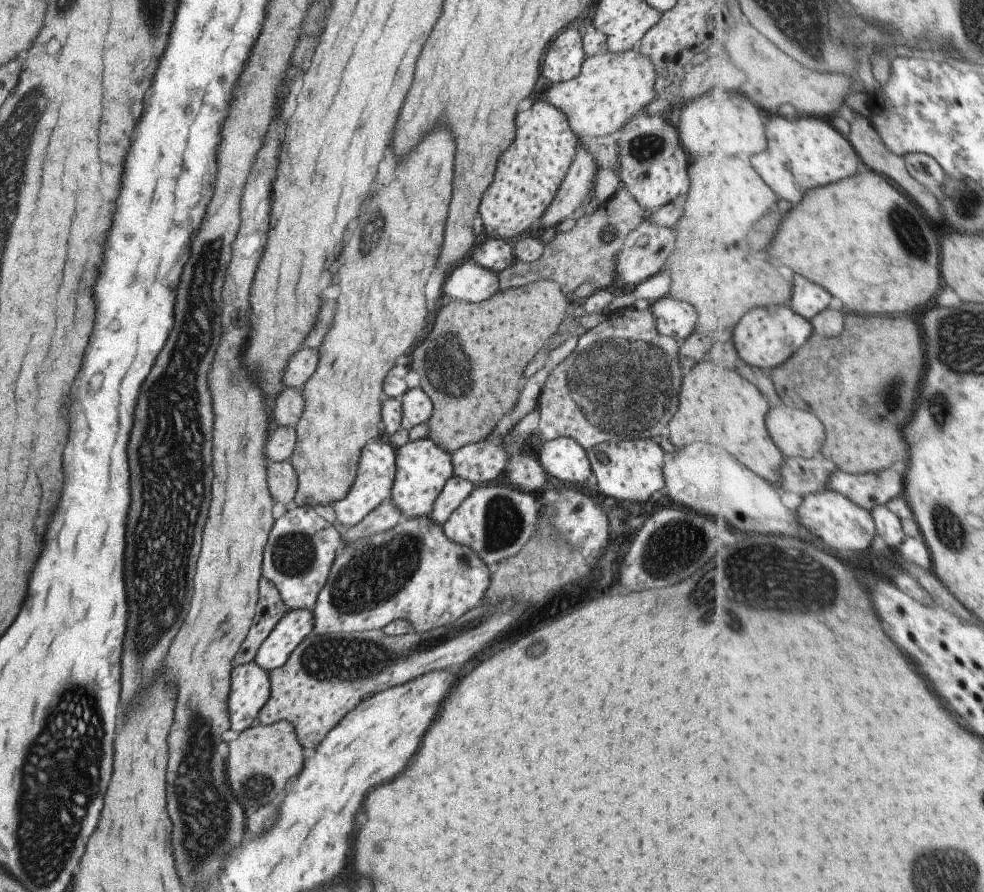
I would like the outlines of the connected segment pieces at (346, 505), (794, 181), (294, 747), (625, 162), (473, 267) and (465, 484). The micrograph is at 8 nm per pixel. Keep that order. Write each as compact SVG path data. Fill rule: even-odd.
M386 438L371 439L363 446L357 463L356 475L347 496L330 504L333 514L335 514L335 520L339 524L347 524L347 526L357 524L378 504L389 498L391 483L395 476L395 449Z
M782 115L773 116L767 124L768 145L765 152L753 155L748 161L763 180L793 206L801 204L807 192L819 186L827 186L857 174L859 156L829 122L821 118L786 120Z
M277 721L269 726L255 723L242 730L227 746L229 756L225 760L225 780L233 798L237 802L241 798L243 812L247 814L281 794L287 780L301 768L302 746L299 746L294 728L287 721Z
M635 114L620 128L616 146L618 159L616 171L620 184L635 198L647 213L659 210L664 204L680 201L689 190L687 166L689 157L683 151L676 128L667 124L658 114Z
M470 259L460 262L443 284L443 294L461 302L479 302L487 296L493 296L497 290L497 272L481 268Z
M452 475L449 477L441 492L433 501L431 514L429 515L431 522L437 524L437 526L442 526L443 522L449 518L449 514L469 496L469 492L473 490L474 486L475 484L471 484L469 480L463 480L459 476Z

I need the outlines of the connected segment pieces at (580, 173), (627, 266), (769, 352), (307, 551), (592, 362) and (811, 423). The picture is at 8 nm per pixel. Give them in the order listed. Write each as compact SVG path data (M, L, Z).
M579 140L575 146L575 156L555 198L551 200L551 206L547 206L547 210L541 214L531 233L538 235L550 226L555 227L564 218L571 217L573 210L589 196L589 190L593 190L597 169L593 156L585 150L584 140Z
M649 216L646 217L632 230L623 241L621 252L615 258L615 286L622 290L643 282L646 278L653 276L659 271L675 248L675 232L673 228L665 226L655 226L649 222Z
M789 306L775 308L753 308L751 316L739 324L735 330L735 344L741 356L741 362L757 366L764 370L777 368L787 360L794 359L795 352L813 336L814 325L804 316L793 312Z
M290 506L281 517L272 522L269 536L267 536L267 544L263 548L262 576L275 584L283 604L289 611L305 610L311 613L316 596L325 584L331 564L335 560L335 554L342 544L343 538L338 536L335 527L319 517L313 507Z
M626 303L604 314L604 320L587 329L577 339L573 351L549 372L536 406L539 419L535 431L543 440L567 436L588 451L603 441L631 440L632 437L655 437L664 433L669 418L677 408L681 384L678 345L671 336L659 334L649 309L635 310Z
M789 402L772 407L766 423L771 438L786 458L815 458L825 444L823 422Z

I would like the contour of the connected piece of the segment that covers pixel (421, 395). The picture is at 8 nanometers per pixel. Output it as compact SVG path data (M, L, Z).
M420 386L407 389L407 392L401 396L399 401L402 410L401 429L404 428L408 431L415 425L425 423L431 416L431 401Z

